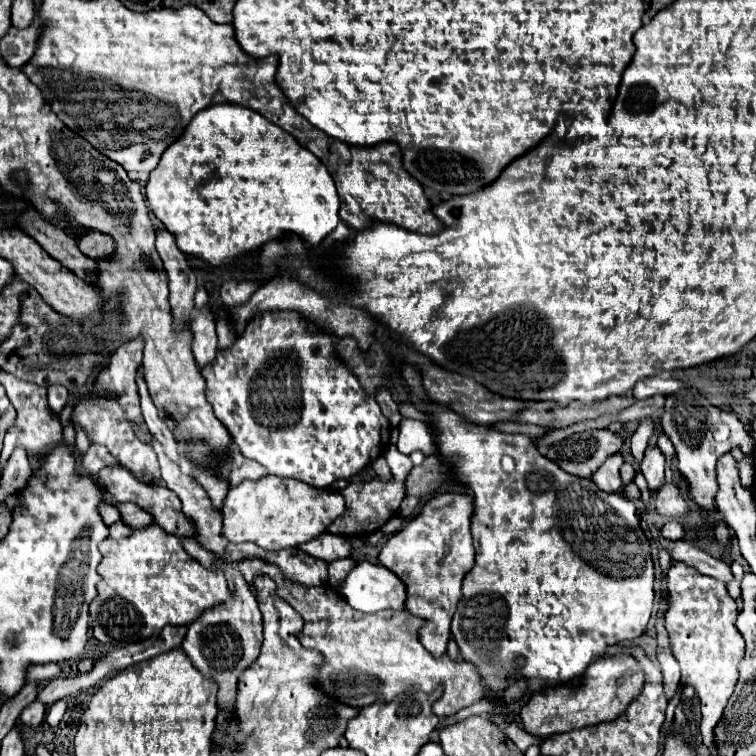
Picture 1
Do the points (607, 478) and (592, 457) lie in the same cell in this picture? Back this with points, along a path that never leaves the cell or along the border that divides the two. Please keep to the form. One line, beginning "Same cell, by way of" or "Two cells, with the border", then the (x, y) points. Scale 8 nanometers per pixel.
Two cells, with the border (590, 478), (591, 475), (603, 464), (603, 461), (607, 460), (608, 456), (614, 455), (615, 453), (619, 453)

